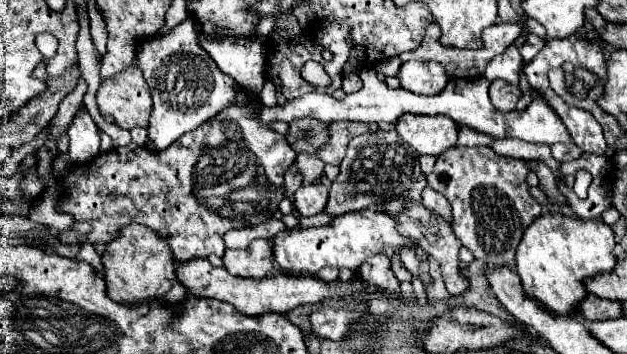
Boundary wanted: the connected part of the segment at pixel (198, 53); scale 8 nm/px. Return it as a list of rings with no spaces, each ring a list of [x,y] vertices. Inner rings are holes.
[[[191,16],[177,24],[169,34],[141,44],[135,52],[135,66],[143,72],[153,96],[147,146],[155,152],[165,150],[185,132],[209,122],[217,112],[235,104],[241,108],[239,84],[231,76],[223,74],[217,64],[213,64],[213,58],[201,50],[199,30]]]

